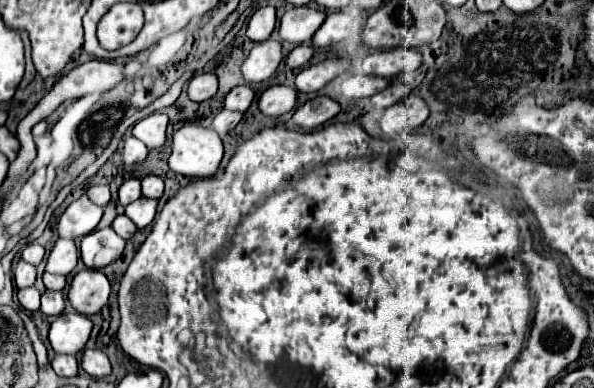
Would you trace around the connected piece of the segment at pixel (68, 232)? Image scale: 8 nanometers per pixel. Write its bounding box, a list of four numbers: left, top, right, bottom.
[58,195,104,239]

